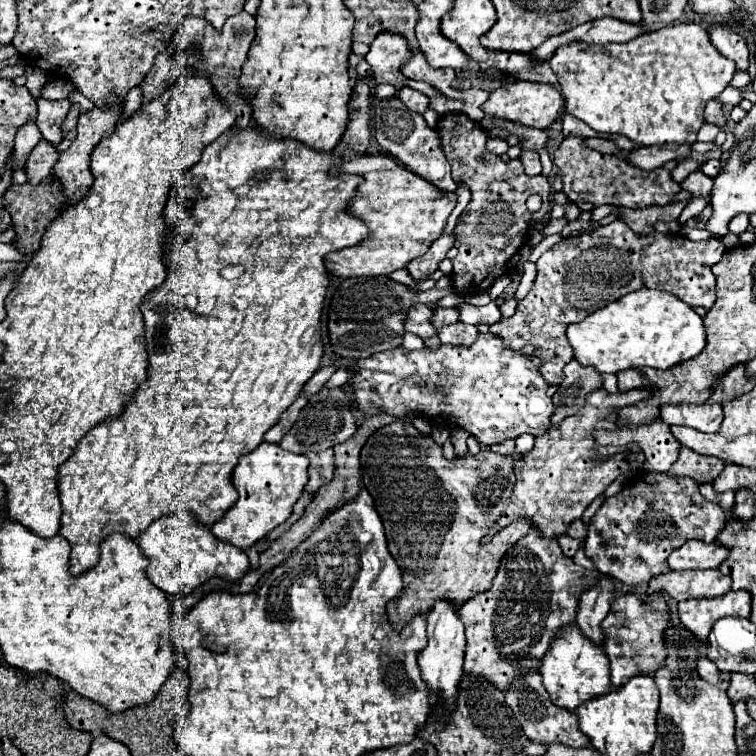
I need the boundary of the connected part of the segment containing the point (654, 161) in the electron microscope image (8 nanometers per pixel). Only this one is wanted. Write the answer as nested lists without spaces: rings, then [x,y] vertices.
[[[642,146],[632,150],[626,162],[642,170],[654,170],[668,160],[678,160],[686,156],[690,156],[690,146]]]

